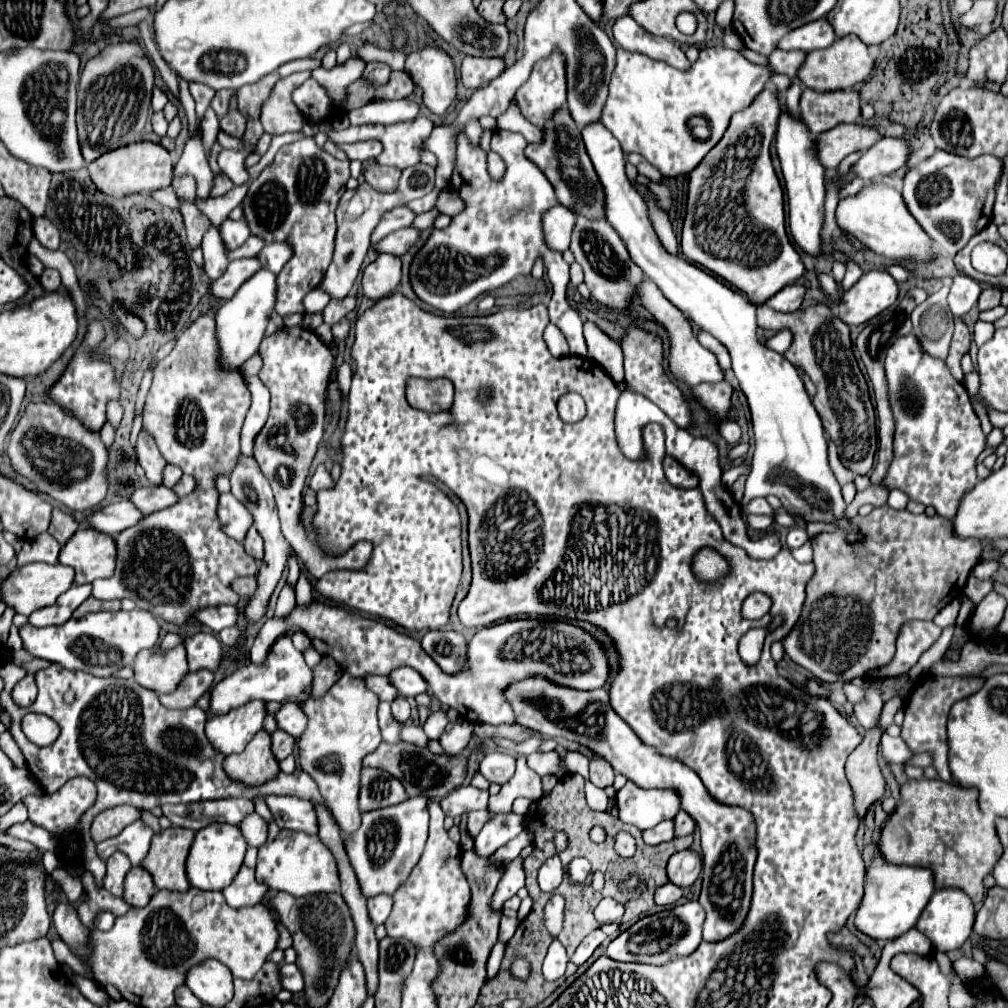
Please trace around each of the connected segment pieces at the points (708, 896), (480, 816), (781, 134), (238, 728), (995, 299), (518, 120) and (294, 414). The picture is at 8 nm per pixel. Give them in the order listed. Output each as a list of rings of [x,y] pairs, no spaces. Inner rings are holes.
[[[525,679],[525,683],[515,683],[507,691],[507,699],[513,703],[517,721],[543,737],[569,739],[589,747],[593,753],[603,757],[615,773],[625,775],[637,787],[649,789],[675,789],[681,797],[681,809],[689,813],[701,835],[703,849],[703,889],[699,903],[703,905],[707,919],[703,925],[703,941],[717,943],[733,933],[737,933],[749,913],[751,893],[753,893],[753,865],[757,857],[755,849],[755,821],[741,807],[727,807],[711,799],[703,781],[697,773],[681,763],[661,755],[655,747],[645,745],[631,727],[609,707],[607,689],[595,691],[573,691],[567,687],[553,687],[547,679]]]
[[[471,811],[471,813],[467,815],[467,829],[469,829],[471,837],[475,837],[487,821],[489,821],[487,811]]]
[[[785,107],[779,119],[779,129],[775,137],[775,147],[779,153],[783,179],[785,179],[785,191],[789,201],[789,229],[795,239],[795,243],[809,255],[819,257],[827,251],[823,249],[823,221],[825,221],[825,183],[823,183],[823,167],[813,159],[813,135],[801,123],[801,119],[793,119],[791,115],[785,115]]]
[[[245,703],[245,707],[221,715],[221,719],[207,719],[207,739],[225,757],[241,753],[261,729],[265,715],[265,703]]]
[[[987,287],[987,289],[983,289],[983,293],[981,293],[981,297],[979,297],[979,303],[977,303],[979,311],[997,307],[997,305],[1001,303],[1001,293],[1003,293],[1001,287]]]
[[[511,101],[507,111],[497,117],[497,127],[521,133],[529,143],[541,141],[541,129],[537,129],[529,119],[523,117],[523,113],[521,113],[521,109],[519,109],[519,105],[515,101]]]
[[[283,327],[273,335],[263,337],[259,347],[263,367],[259,371],[259,379],[271,393],[271,411],[265,427],[255,437],[253,457],[259,463],[263,475],[269,479],[279,519],[281,531],[289,539],[293,551],[299,555],[305,571],[313,579],[321,579],[329,571],[337,569],[363,569],[373,553],[373,543],[359,541],[349,553],[329,559],[329,555],[321,555],[321,547],[317,540],[308,537],[303,525],[299,523],[299,513],[303,509],[303,483],[309,473],[311,461],[323,437],[323,419],[325,419],[325,395],[331,373],[335,369],[335,357],[325,347],[325,343],[309,329],[301,327]]]

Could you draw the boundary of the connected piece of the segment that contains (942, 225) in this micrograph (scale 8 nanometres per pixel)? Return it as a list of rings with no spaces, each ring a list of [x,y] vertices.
[[[937,151],[933,157],[909,169],[903,181],[903,199],[911,215],[935,241],[941,253],[955,255],[969,243],[975,233],[991,223],[995,187],[1001,179],[1001,169],[1001,159],[993,155],[967,159],[949,155],[945,151]]]

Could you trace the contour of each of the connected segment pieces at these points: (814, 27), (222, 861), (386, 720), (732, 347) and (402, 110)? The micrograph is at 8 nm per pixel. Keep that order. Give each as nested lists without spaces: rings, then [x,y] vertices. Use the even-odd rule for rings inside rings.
[[[819,19],[819,21],[807,23],[807,25],[803,25],[803,27],[797,27],[797,29],[789,31],[789,33],[777,43],[777,49],[783,49],[783,51],[799,49],[799,51],[809,53],[809,51],[813,51],[813,49],[825,49],[825,47],[829,47],[833,41],[835,41],[833,27],[829,27],[829,23],[825,23],[825,19]]]
[[[211,823],[209,827],[203,827],[201,831],[195,833],[195,841],[191,845],[191,851],[185,863],[187,879],[191,887],[201,891],[223,891],[241,869],[245,851],[247,851],[247,843],[235,825]]]
[[[379,703],[379,727],[383,733],[383,741],[387,741],[387,743],[399,741],[399,731],[403,725],[391,717],[389,703]]]
[[[601,121],[583,127],[583,141],[605,189],[605,217],[627,245],[633,263],[641,267],[645,277],[649,277],[677,309],[681,309],[693,319],[693,323],[717,337],[729,349],[735,377],[739,379],[741,391],[745,393],[751,407],[755,433],[755,453],[751,473],[745,481],[743,505],[755,497],[777,495],[787,513],[799,515],[807,523],[835,521],[837,527],[845,531],[845,543],[849,545],[865,541],[863,531],[845,517],[847,505],[841,497],[841,485],[827,463],[827,439],[823,425],[803,387],[799,371],[781,353],[769,351],[757,341],[755,305],[749,303],[745,295],[729,289],[707,271],[683,257],[669,255],[663,249],[649,221],[649,209],[645,207],[643,197],[635,191],[625,175],[625,153],[619,141]]]
[[[411,99],[403,101],[373,101],[365,107],[353,109],[347,113],[351,125],[365,125],[365,123],[399,123],[399,121],[411,121],[419,113],[419,105]]]

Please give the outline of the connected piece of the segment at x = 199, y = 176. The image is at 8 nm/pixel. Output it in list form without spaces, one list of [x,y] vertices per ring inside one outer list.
[[[201,137],[189,139],[185,143],[183,155],[175,165],[175,175],[185,175],[185,173],[191,173],[197,179],[197,199],[201,199],[201,201],[209,199],[209,193],[215,183],[215,175],[209,169]]]

